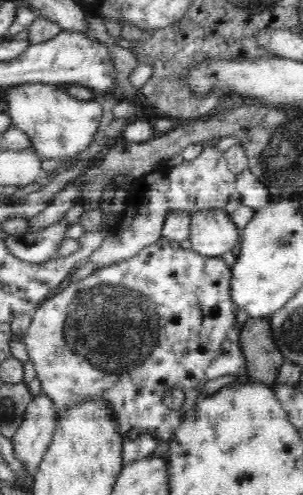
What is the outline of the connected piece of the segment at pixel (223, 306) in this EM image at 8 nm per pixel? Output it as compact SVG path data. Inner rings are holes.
M159 238L155 244L143 248L137 256L131 256L129 260L97 268L93 274L89 274L77 282L64 283L30 314L32 321L23 336L29 359L37 372L36 377L41 381L42 392L57 407L74 407L81 402L87 402L87 400L107 400L115 411L116 424L119 426L120 436L123 437L123 466L151 456L161 442L170 440L175 434L175 430L185 418L185 413L193 408L195 402L202 396L202 390L207 382L221 376L234 375L240 379L245 379L247 376L246 359L241 351L241 343L239 343L242 324L235 319L239 307L231 299L229 288L231 288L231 269L227 267L222 258L218 256L207 258L189 248L188 245L173 245L163 238ZM175 386L183 389L185 393L185 402L179 410L168 409L163 405L165 392L169 392Z

